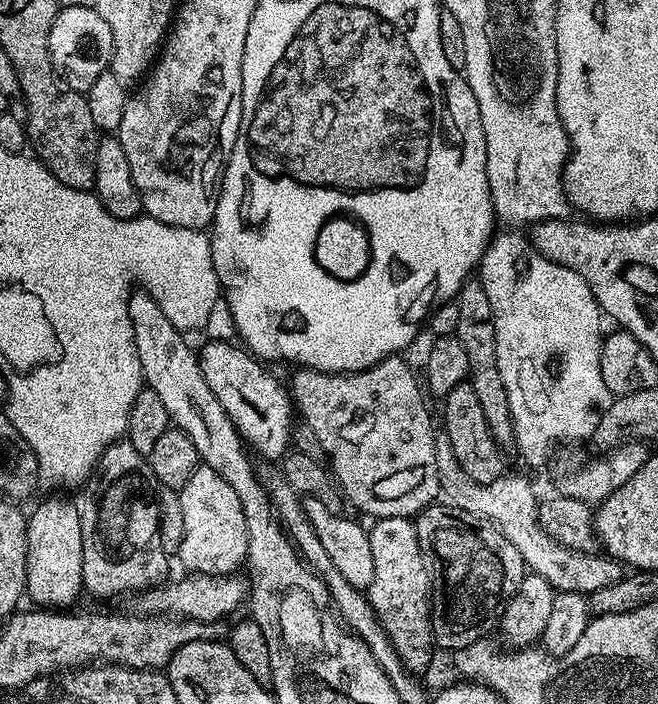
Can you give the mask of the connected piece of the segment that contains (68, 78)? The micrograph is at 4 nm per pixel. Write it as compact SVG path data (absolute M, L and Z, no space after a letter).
M95 7L62 8L54 26L50 26L50 58L56 73L75 92L88 93L98 76L109 71L112 62L112 35L110 26L97 14Z

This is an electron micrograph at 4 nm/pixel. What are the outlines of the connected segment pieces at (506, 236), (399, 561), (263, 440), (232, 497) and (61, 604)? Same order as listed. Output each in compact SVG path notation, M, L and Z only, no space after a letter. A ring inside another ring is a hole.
M497 231L480 260L478 279L486 290L486 298L490 298L490 310L494 314L498 371L502 373L502 382L506 382L506 398L510 398L514 448L530 467L540 468L551 458L556 444L563 440L587 441L612 405L612 391L602 382L600 305L582 277L566 266L547 260L532 247L525 233L523 236L520 232Z
M385 516L371 525L368 537L370 538L370 551L374 557L374 576L370 586L366 589L368 602L382 630L386 630L388 641L394 646L398 658L409 673L421 674L432 664L432 618L430 615L430 597L434 587L433 577L428 577L428 564L426 554L420 549L415 523L407 516Z
M212 340L203 349L199 349L200 369L206 378L206 386L214 390L214 398L222 402L222 410L232 420L232 425L240 433L240 439L249 449L253 448L268 460L279 461L289 451L288 443L292 440L292 416L294 420L294 405L289 389L284 388L267 372L265 365L257 360L251 352L245 350L239 343L227 344L224 340Z
M201 467L194 470L190 482L186 482L184 488L179 489L182 502L182 522L185 531L182 534L182 546L178 553L178 560L185 564L189 573L198 576L230 576L237 571L236 568L245 563L248 558L248 531L246 530L246 518L242 514L242 502L238 502L238 494L234 489L214 470Z
M52 494L49 500L44 500L27 517L28 529L26 542L29 549L26 551L26 596L32 599L33 605L44 610L68 610L79 596L82 596L84 579L82 578L82 522L80 510L75 503L63 500L63 495Z

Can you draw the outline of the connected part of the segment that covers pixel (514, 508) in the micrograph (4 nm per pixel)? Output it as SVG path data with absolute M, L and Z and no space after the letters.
M443 434L436 437L434 456L438 466L438 482L443 503L487 520L511 542L514 550L518 550L518 554L522 554L525 569L533 576L546 578L546 582L556 592L577 592L589 597L594 594L594 590L614 586L621 580L622 565L613 556L601 554L599 551L575 552L552 541L540 524L538 496L532 493L526 477L505 474L489 484L474 482L454 458L450 442Z

